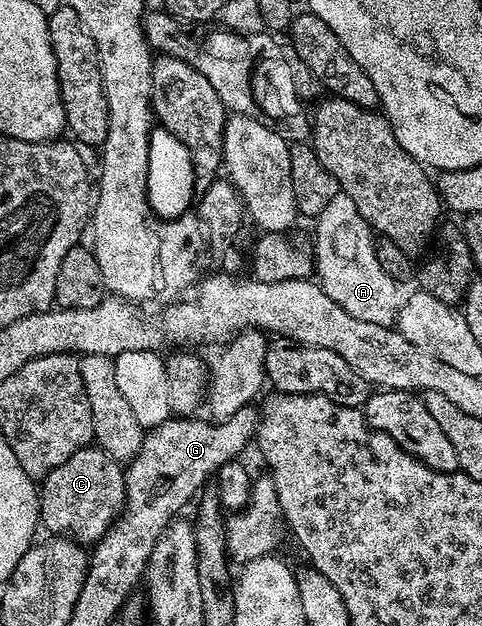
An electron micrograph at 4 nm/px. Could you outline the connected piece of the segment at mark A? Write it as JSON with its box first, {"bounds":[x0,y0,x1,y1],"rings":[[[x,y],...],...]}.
{"bounds":[313,192,401,327],"rings":[[[340,192],[321,208],[314,219],[315,250],[313,249],[313,270],[319,277],[317,282],[325,293],[336,301],[349,315],[357,320],[369,321],[385,327],[396,325],[401,294],[398,294],[397,283],[377,264],[375,251],[376,235],[371,225],[357,212],[357,207],[349,196]]]}

